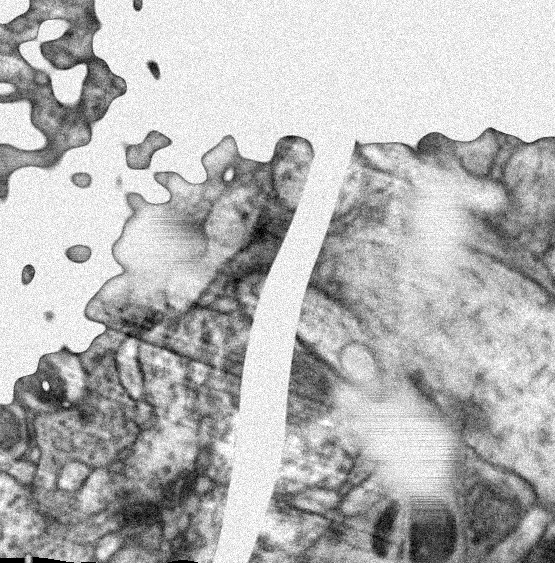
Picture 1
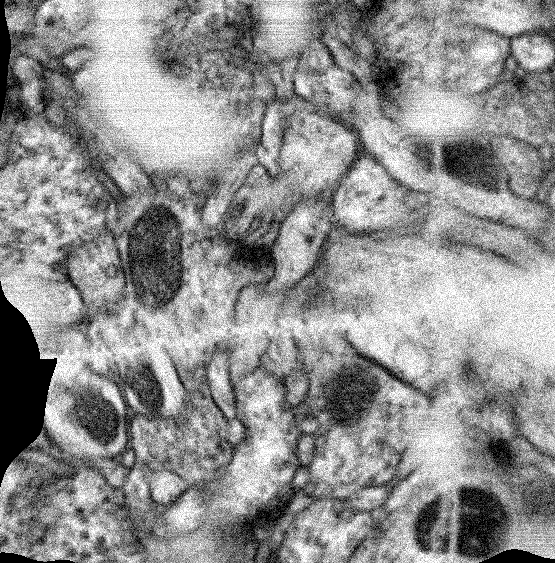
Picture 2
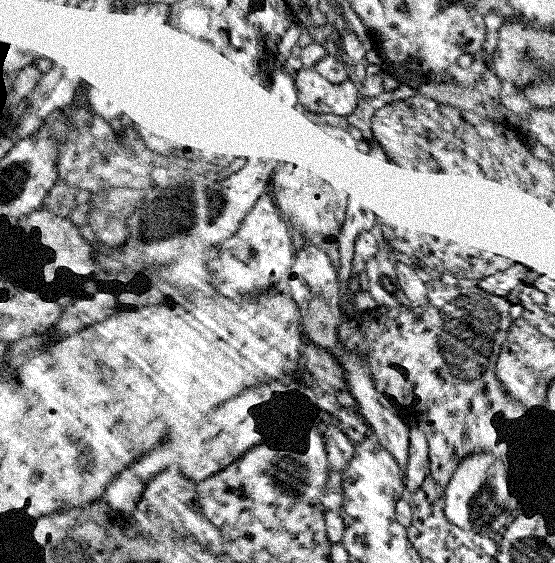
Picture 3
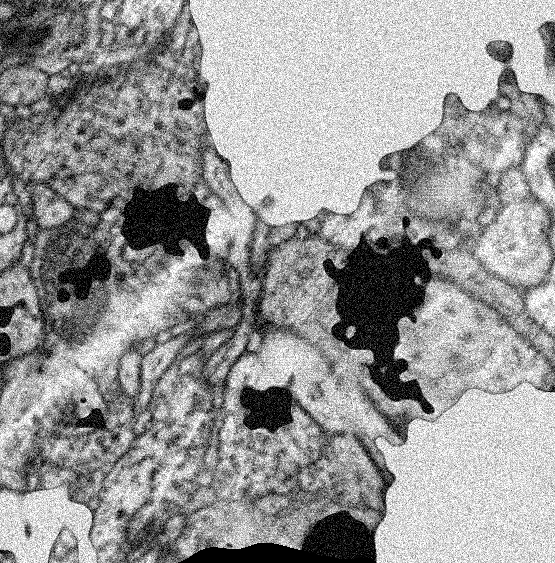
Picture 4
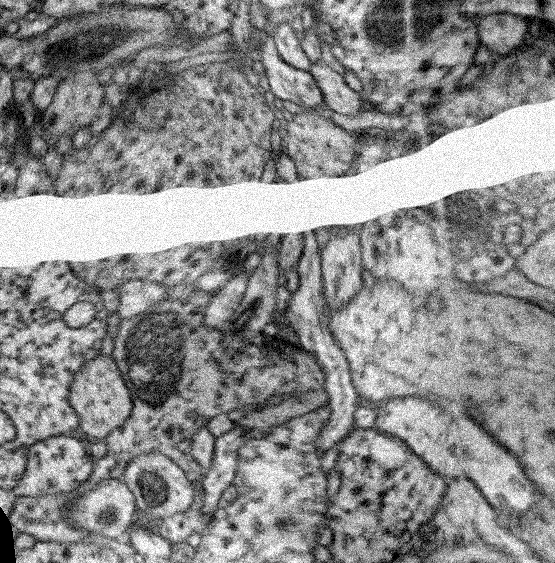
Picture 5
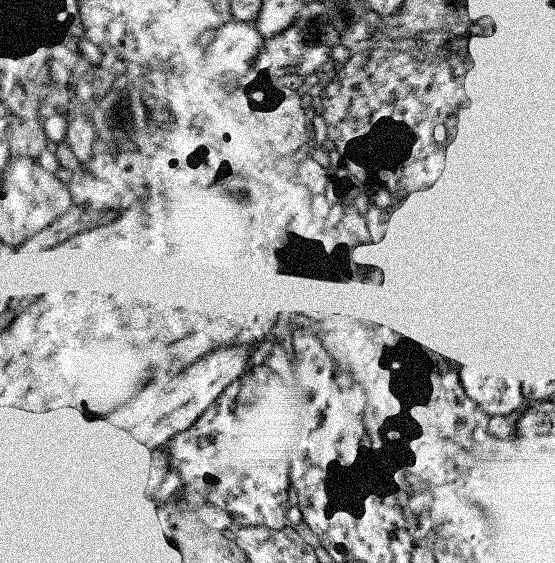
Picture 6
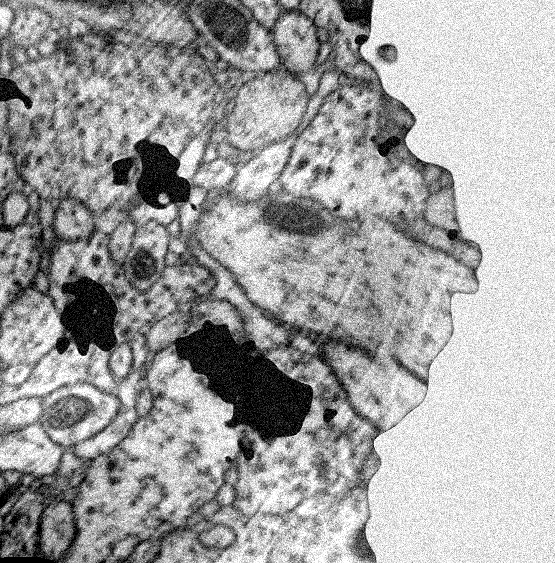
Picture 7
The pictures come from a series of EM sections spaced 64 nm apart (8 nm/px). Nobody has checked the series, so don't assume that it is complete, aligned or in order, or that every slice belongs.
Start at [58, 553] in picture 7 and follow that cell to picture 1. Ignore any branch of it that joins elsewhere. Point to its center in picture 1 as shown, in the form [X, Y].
[100, 489]

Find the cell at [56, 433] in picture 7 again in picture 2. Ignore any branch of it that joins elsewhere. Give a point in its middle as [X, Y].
[147, 379]

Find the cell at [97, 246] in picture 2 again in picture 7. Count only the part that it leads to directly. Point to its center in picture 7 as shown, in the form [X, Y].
[29, 329]

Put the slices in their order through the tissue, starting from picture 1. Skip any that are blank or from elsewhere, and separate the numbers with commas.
1, 2, 3, 4, 5, 6, 7

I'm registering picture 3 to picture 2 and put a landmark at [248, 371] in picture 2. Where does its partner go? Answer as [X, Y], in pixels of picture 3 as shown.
[386, 443]

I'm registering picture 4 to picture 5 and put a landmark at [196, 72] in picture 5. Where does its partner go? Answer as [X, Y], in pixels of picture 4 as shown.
[126, 74]

